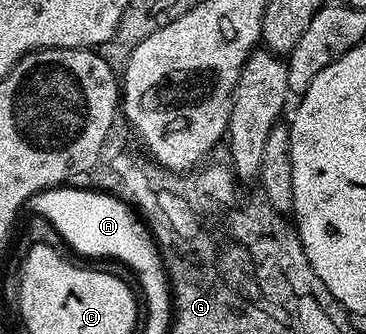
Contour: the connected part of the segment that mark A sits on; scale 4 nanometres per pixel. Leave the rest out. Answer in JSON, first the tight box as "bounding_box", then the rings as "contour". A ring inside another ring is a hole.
{"bounding_box":[28,186,173,316],"contour":[[[57,186],[32,196],[28,203],[29,209],[34,214],[46,217],[54,225],[61,239],[66,244],[68,242],[76,251],[86,256],[110,256],[124,262],[134,272],[138,280],[136,284],[138,288],[139,286],[141,288],[139,288],[139,291],[144,303],[145,313],[149,313],[151,310],[158,310],[158,314],[169,314],[172,316],[173,303],[167,269],[164,267],[159,248],[147,225],[119,197],[100,190],[92,190],[96,192],[90,192],[68,187],[72,186]]]}

